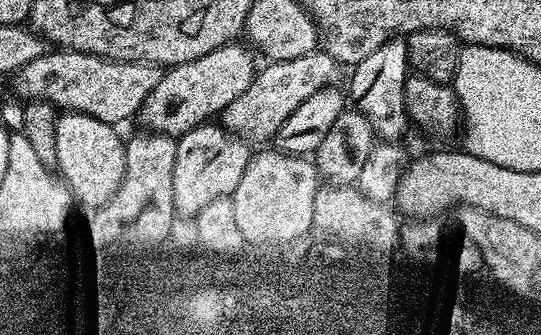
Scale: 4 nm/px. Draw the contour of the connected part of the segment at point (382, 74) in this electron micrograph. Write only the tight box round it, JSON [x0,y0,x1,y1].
[346,37,410,143]

